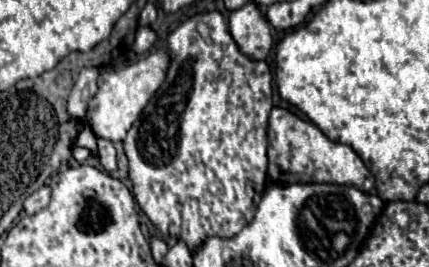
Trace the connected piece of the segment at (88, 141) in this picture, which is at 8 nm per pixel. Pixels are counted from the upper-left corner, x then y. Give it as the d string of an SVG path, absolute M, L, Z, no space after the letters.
M82 127L82 129L80 129L80 133L78 133L78 137L76 137L76 145L82 145L82 147L90 149L94 157L98 155L98 149L96 149L96 137L94 137L94 133L92 133L90 127Z

